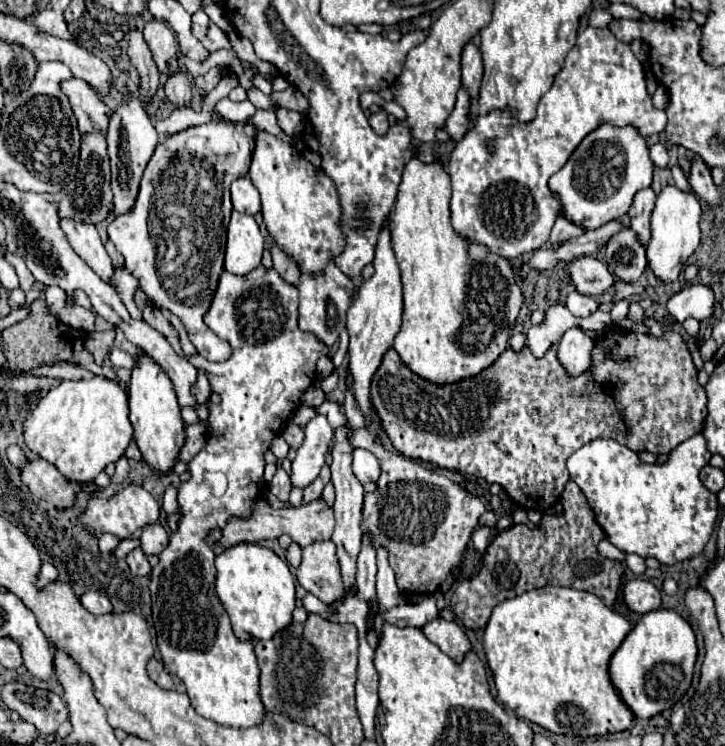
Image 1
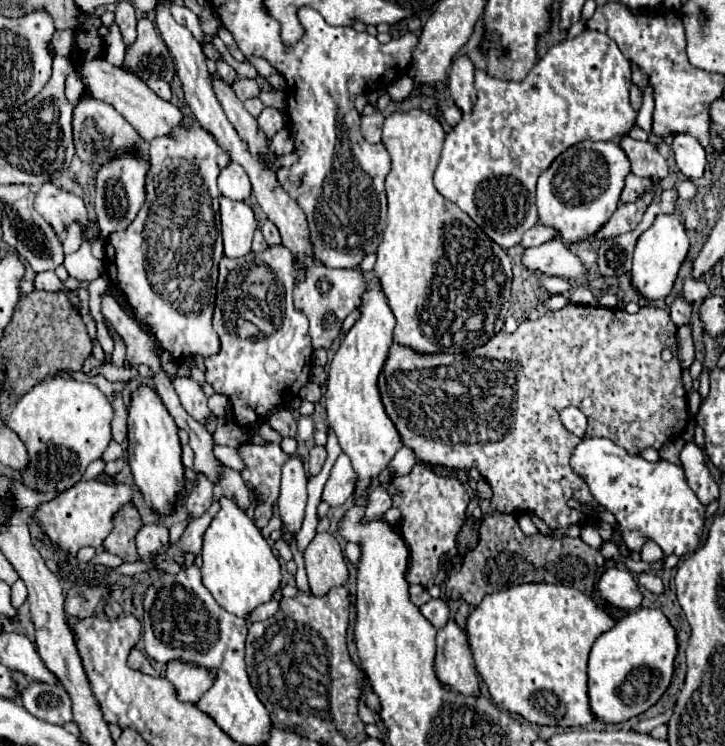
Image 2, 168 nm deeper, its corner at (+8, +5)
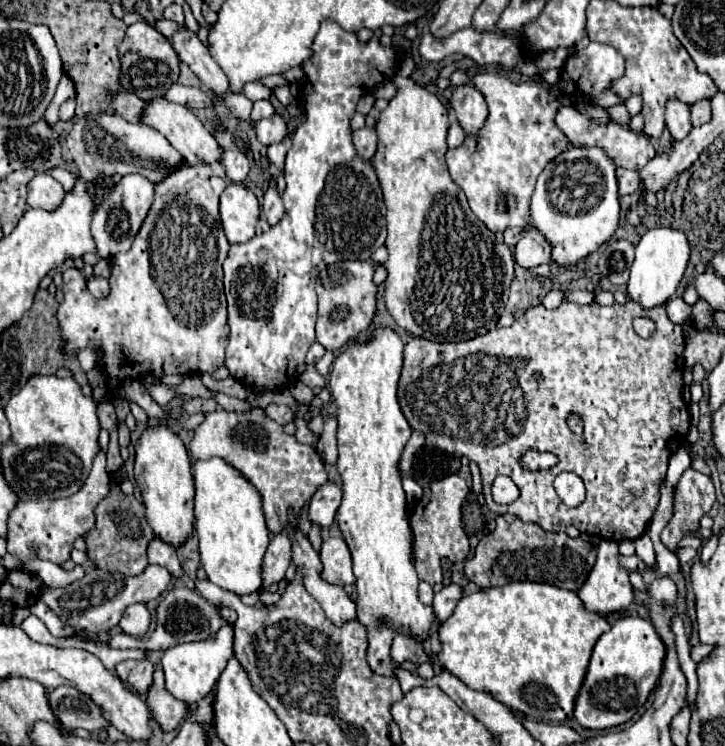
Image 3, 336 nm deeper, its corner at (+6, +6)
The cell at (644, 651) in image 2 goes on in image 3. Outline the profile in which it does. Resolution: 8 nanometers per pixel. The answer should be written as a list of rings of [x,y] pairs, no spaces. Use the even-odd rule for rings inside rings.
[[[639,615],[617,619],[593,647],[583,685],[575,697],[575,721],[585,729],[609,729],[627,723],[655,689],[663,667],[663,655],[663,641],[649,619]]]

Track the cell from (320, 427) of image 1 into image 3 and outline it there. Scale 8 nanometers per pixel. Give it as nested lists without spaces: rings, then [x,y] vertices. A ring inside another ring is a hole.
[[[283,531],[283,535],[277,535],[269,543],[267,553],[263,557],[263,563],[261,563],[263,585],[261,585],[259,593],[265,591],[265,587],[269,587],[269,585],[279,583],[285,577],[289,563],[291,563],[291,535],[289,535],[289,531]]]

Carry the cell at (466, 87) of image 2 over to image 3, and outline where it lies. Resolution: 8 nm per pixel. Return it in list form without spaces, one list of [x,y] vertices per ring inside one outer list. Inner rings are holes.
[[[473,85],[457,87],[451,97],[451,107],[467,137],[477,137],[489,115],[485,97]]]

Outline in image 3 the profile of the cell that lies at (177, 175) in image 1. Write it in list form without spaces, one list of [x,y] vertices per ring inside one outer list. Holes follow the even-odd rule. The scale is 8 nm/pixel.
[[[221,163],[179,167],[179,171],[173,171],[167,179],[163,179],[163,183],[157,183],[155,201],[131,251],[119,253],[111,259],[111,291],[107,297],[93,297],[85,281],[79,281],[77,267],[71,265],[63,271],[65,297],[57,309],[63,353],[77,355],[85,347],[93,349],[99,365],[107,373],[109,391],[125,379],[139,379],[147,373],[157,379],[163,375],[215,373],[225,363],[229,325],[221,263],[227,257],[229,241],[221,227],[219,195],[227,185],[229,179]]]

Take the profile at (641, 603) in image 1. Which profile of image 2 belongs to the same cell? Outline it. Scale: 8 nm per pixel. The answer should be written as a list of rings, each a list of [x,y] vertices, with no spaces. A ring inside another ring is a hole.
[[[609,568],[603,572],[599,580],[599,592],[609,604],[623,610],[637,610],[643,600],[633,576],[619,568]]]

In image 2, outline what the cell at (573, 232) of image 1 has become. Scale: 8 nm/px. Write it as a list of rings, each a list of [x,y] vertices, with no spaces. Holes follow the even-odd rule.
[[[535,224],[529,232],[525,232],[521,244],[525,248],[529,248],[529,246],[541,246],[541,244],[545,244],[549,240],[555,240],[555,238],[559,238],[559,230],[555,230],[551,226],[545,226],[545,224]]]

